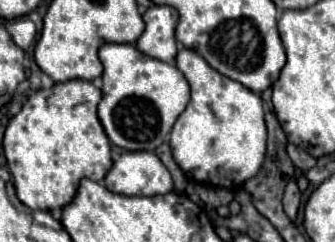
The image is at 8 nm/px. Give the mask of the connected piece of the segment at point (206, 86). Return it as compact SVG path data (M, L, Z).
M191 51L177 53L177 69L191 85L191 101L171 130L169 145L183 173L199 183L221 189L239 189L263 167L267 127L261 95L211 69L207 61Z

